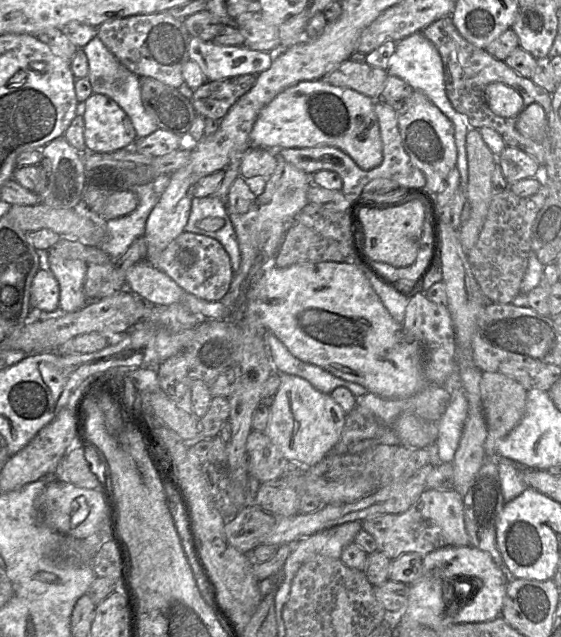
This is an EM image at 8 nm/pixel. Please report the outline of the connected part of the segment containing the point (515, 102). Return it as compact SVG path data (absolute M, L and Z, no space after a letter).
M502 82L490 83L485 89L485 98L492 112L500 117L512 117L522 112L522 96Z

